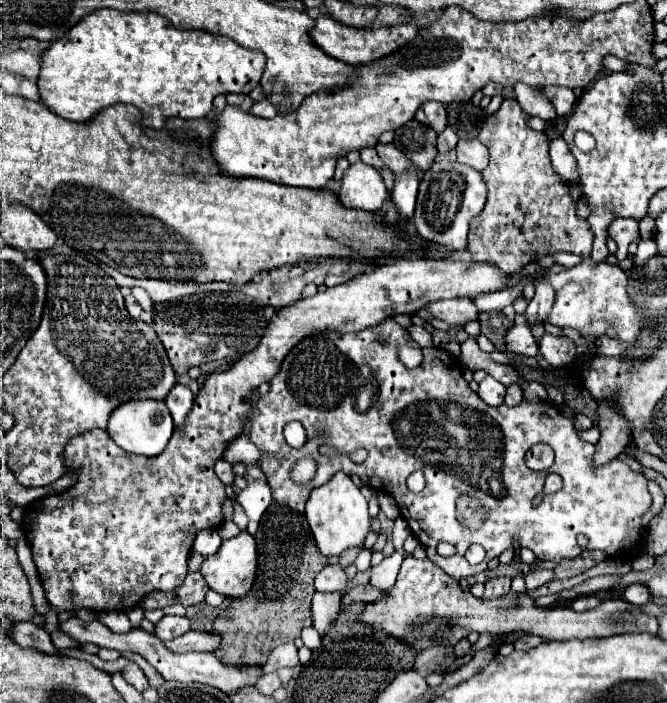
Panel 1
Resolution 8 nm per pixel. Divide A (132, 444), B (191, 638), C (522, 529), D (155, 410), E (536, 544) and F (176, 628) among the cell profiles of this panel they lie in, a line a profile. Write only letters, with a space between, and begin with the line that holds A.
A D
B
C E
F

